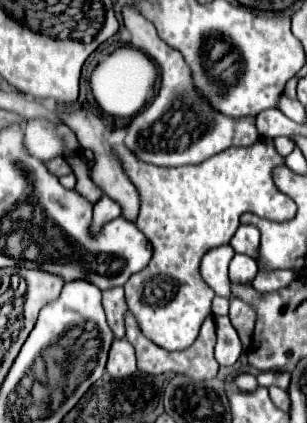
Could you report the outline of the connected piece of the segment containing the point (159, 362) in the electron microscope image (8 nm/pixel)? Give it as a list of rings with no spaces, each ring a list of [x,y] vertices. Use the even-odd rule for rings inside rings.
[[[126,312],[126,340],[136,348],[136,358],[138,358],[138,370],[140,372],[146,372],[146,374],[168,374],[168,372],[174,372],[174,374],[186,374],[190,378],[196,378],[196,380],[208,380],[208,378],[214,378],[216,372],[218,372],[218,362],[214,358],[214,344],[216,344],[216,332],[214,332],[214,318],[208,316],[202,324],[202,330],[200,330],[200,336],[196,338],[196,342],[188,348],[188,350],[182,350],[182,352],[166,352],[164,348],[156,346],[152,340],[148,340],[140,330],[138,330],[138,320],[134,318],[134,314]]]

